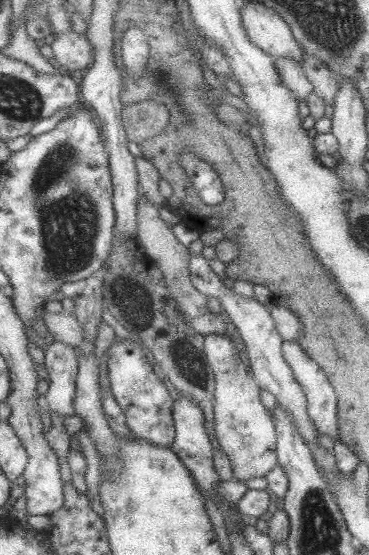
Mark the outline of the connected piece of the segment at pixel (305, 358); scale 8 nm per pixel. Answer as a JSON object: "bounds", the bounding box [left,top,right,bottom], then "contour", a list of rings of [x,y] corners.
{"bounds":[282,341,341,441],"contour":[[[284,341],[282,355],[305,393],[308,402],[307,414],[309,414],[309,418],[313,420],[313,424],[317,428],[317,435],[329,435],[334,441],[339,441],[341,433],[339,433],[338,397],[335,396],[334,388],[331,387],[330,381],[327,380],[326,373],[319,368],[319,365],[311,359],[296,341]]]}

